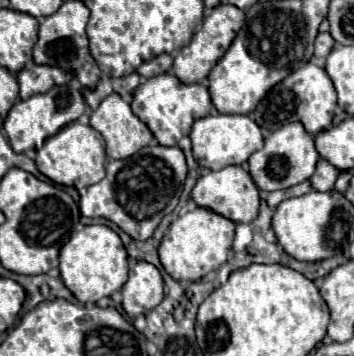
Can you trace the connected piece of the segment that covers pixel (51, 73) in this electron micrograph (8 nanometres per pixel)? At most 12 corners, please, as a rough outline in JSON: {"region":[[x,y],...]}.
{"region":[[31,63],[19,71],[21,99],[73,77],[71,69]]}

